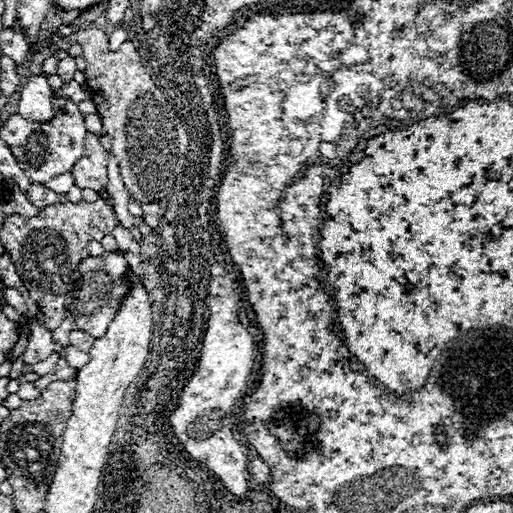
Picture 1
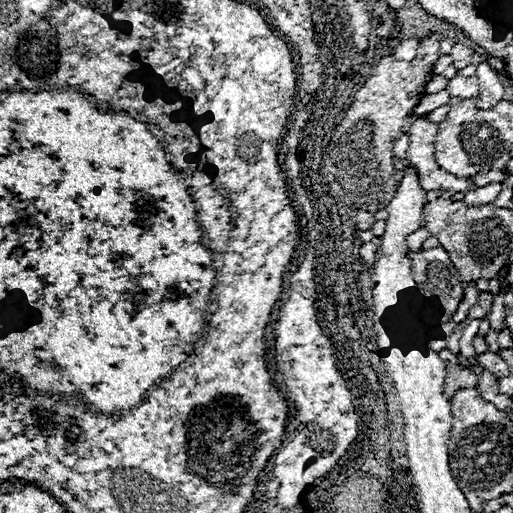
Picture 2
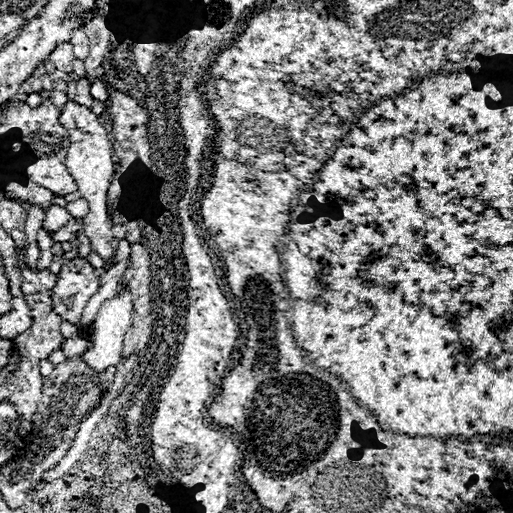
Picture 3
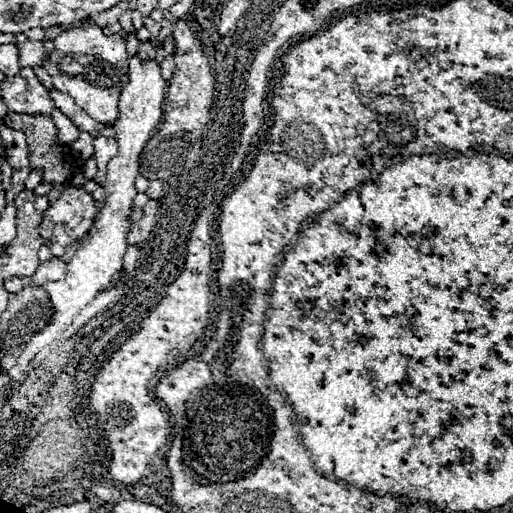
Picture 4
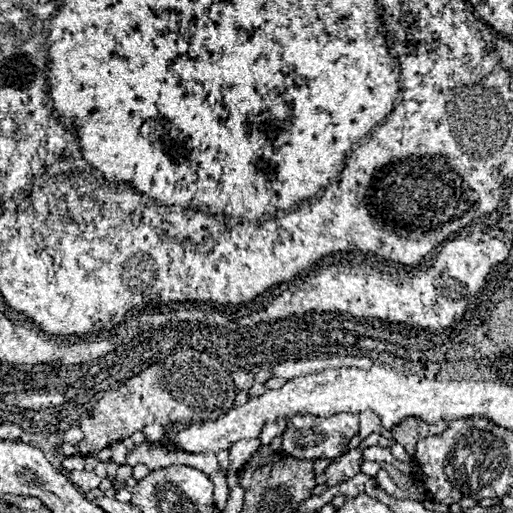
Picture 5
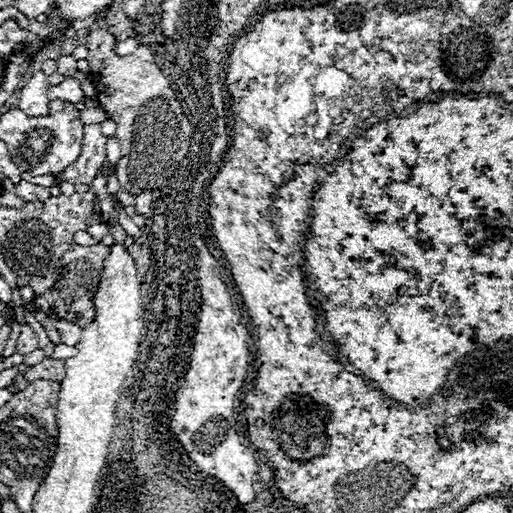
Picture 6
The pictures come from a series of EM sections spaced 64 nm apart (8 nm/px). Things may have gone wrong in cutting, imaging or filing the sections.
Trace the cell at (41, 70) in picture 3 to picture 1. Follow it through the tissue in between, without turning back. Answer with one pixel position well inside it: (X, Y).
(36, 105)

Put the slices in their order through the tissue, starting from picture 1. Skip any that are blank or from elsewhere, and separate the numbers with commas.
1, 6, 2, 5, 4, 3

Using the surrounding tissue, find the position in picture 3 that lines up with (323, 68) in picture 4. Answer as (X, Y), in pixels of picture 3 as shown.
(253, 68)

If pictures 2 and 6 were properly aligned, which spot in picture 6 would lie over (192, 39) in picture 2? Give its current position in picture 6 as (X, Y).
(326, 46)

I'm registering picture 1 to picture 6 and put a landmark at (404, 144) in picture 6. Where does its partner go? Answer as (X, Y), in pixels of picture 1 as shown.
(416, 144)

